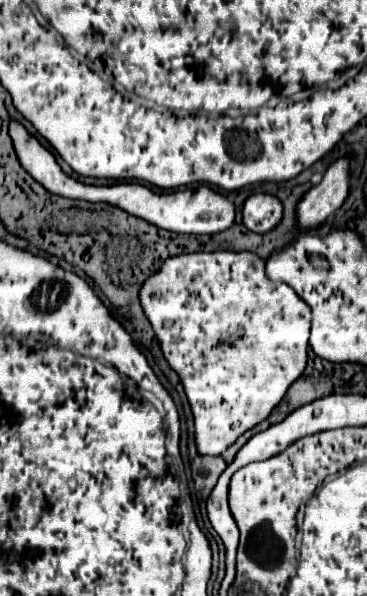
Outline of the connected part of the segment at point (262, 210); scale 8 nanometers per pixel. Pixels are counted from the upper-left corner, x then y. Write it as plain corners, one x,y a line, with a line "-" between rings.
252,194
242,206
242,222
256,234
270,232
282,218
282,204
270,194

